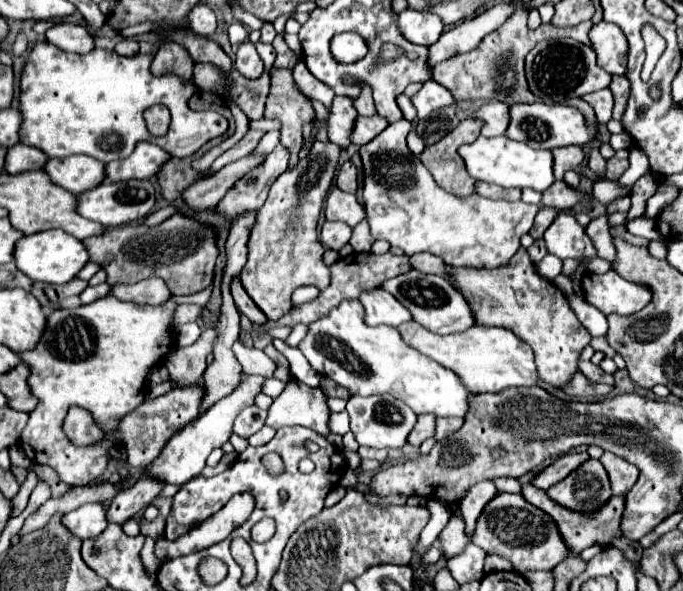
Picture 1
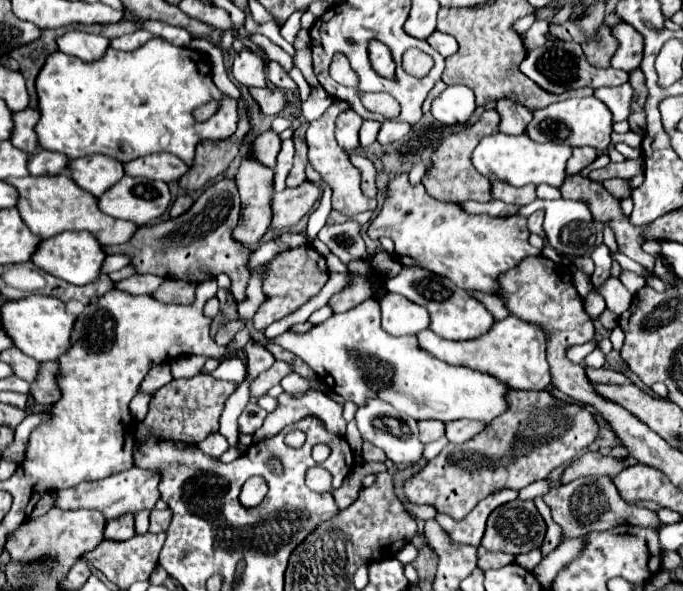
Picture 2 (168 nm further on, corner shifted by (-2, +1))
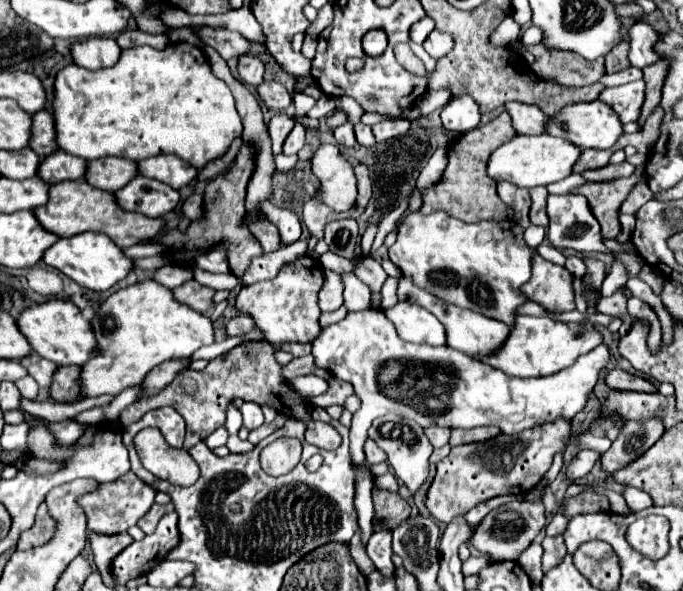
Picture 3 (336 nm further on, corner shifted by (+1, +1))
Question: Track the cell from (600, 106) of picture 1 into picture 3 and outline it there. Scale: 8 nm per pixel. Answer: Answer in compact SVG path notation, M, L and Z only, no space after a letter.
M638 80L624 86L606 88L600 94L600 100L612 106L622 122L636 122L644 104L644 92L646 92L646 84L644 80Z

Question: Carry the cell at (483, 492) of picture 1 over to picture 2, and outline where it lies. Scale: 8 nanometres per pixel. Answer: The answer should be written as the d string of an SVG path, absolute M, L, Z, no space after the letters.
M501 488L499 492L491 492L487 498L483 498L475 508L473 512L461 520L461 522L455 522L451 520L449 516L443 516L443 514L437 514L437 522L447 530L451 532L453 540L455 542L461 542L461 544L475 544L479 546L481 542L481 536L483 536L483 530L485 530L485 522L487 522L487 516L497 508L501 506L503 502L511 502L517 498L517 492L511 490L511 488Z

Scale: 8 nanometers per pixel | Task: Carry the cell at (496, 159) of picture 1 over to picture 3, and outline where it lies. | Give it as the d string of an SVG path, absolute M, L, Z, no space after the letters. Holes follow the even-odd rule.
M550 134L516 136L492 152L488 160L488 176L494 178L496 182L508 180L510 176L518 176L518 184L516 184L518 188L534 188L542 184L546 186L546 184L552 184L570 176L572 166L576 164L580 154L582 154L582 148ZM500 176L508 176L508 178L500 178Z

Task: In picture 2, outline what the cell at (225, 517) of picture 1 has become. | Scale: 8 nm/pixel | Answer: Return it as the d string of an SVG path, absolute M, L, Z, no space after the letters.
M253 476L253 478L249 478L243 484L241 494L239 494L239 500L241 500L241 504L245 508L253 508L253 506L259 506L261 504L261 500L265 498L265 494L267 494L265 480L259 478L259 476Z

